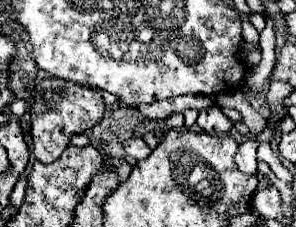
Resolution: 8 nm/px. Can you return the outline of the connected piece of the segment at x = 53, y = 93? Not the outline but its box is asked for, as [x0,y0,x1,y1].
[23,78,105,164]

